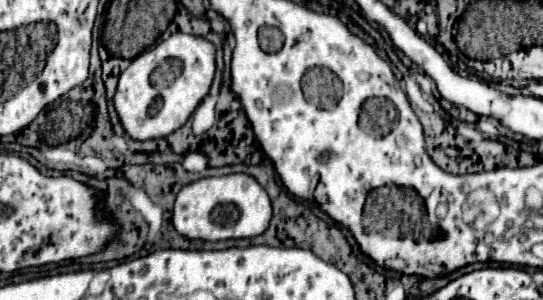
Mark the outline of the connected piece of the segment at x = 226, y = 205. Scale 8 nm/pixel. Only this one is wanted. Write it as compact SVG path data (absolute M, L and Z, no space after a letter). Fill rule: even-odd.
M228 174L202 178L184 186L174 202L172 224L178 234L190 240L218 242L228 238L260 236L272 218L272 206L266 190L246 174Z

